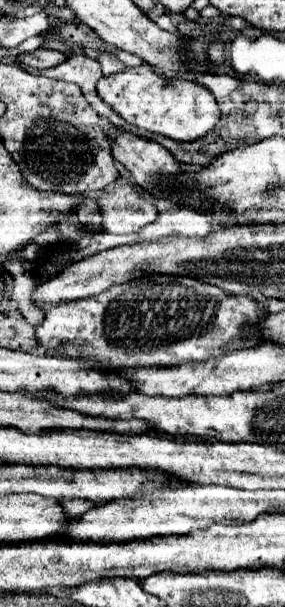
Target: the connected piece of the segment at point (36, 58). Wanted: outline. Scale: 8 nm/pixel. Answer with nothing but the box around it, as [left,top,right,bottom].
[18,48,68,70]

